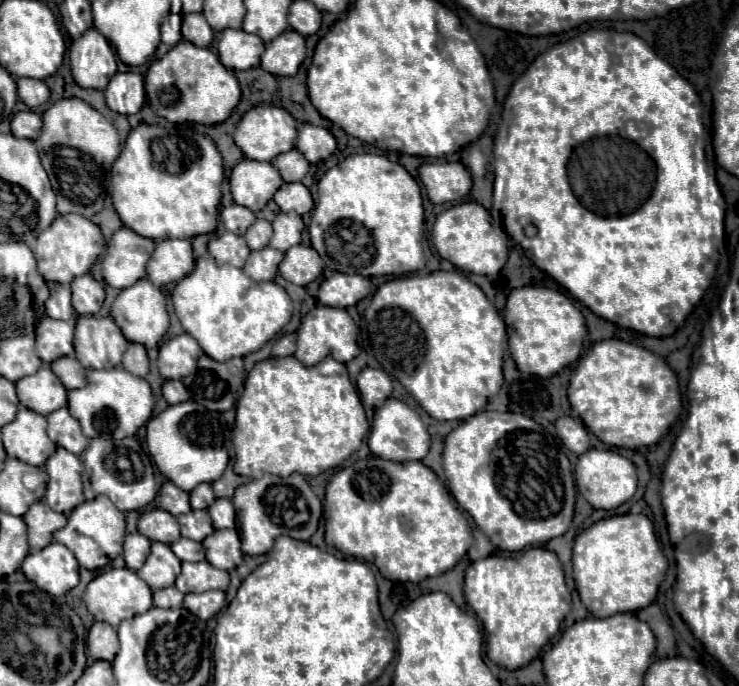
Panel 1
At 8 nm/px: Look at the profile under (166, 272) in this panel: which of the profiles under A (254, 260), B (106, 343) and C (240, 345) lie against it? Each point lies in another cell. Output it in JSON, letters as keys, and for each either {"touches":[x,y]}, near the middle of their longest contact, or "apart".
{"A":"apart","B":"apart","C":{"touches":[188,273]}}

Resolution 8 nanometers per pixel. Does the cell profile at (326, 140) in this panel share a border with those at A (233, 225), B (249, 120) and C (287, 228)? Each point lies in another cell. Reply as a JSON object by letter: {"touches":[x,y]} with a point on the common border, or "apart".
{"A":"apart","B":{"touches":[297,135]},"C":"apart"}

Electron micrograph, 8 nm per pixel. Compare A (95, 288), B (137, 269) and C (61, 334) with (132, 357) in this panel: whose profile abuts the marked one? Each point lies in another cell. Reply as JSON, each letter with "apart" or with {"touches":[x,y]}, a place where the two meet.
{"A":"apart","B":"apart","C":"apart"}

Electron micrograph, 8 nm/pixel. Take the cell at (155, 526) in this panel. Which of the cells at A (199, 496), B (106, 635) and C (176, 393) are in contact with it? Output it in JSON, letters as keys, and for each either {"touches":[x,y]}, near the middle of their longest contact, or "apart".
{"A":"apart","B":"apart","C":"apart"}

